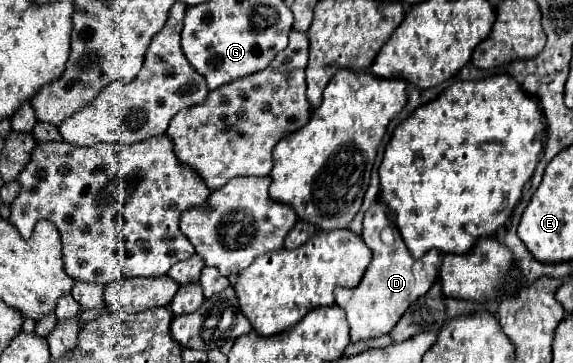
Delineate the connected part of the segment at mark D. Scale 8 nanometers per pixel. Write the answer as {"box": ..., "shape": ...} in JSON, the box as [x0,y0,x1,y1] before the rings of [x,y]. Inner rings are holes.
{"box":[335,203,439,343],"shape":[[[373,203],[371,209],[365,213],[363,235],[361,235],[373,253],[371,265],[367,267],[361,283],[355,289],[337,287],[335,291],[335,303],[347,313],[353,343],[387,335],[395,327],[395,323],[401,319],[401,315],[409,309],[409,305],[419,297],[423,297],[437,279],[439,251],[429,251],[429,255],[425,255],[423,259],[413,259],[399,233],[395,233],[393,247],[383,245],[379,233],[389,225],[391,223],[387,219],[385,205]]]}

